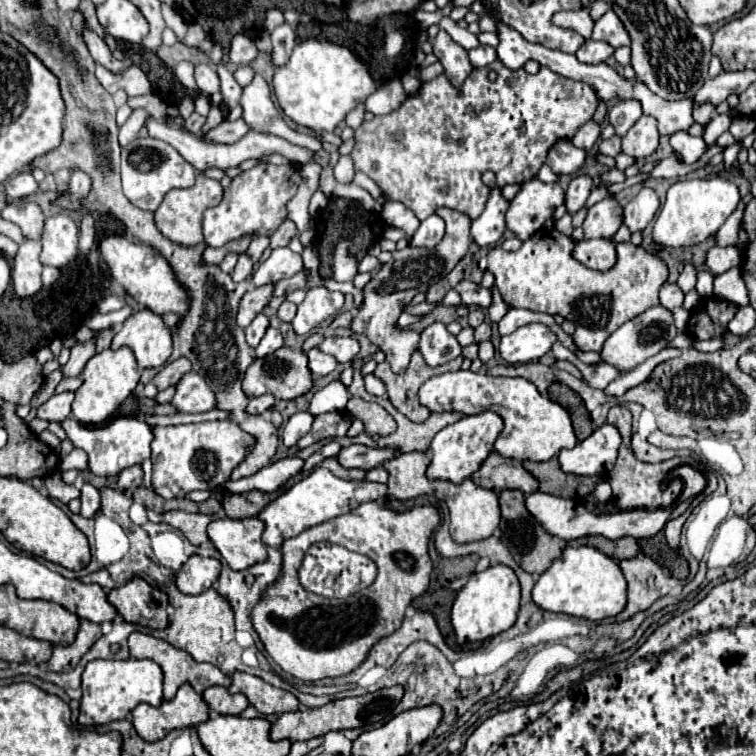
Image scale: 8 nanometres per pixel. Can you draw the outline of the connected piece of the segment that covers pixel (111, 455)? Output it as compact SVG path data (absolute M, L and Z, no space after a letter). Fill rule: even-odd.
M116 417L106 425L80 425L76 419L64 419L62 429L66 431L66 437L72 441L74 447L80 447L88 453L90 461L90 471L98 477L112 477L118 475L120 471L138 465L150 457L150 443L154 439L152 429L136 419L136 417Z

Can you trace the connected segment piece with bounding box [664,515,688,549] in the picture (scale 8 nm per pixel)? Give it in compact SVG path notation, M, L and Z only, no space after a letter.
M688 515L678 517L678 519L672 519L672 521L668 521L668 523L666 523L666 527L664 527L664 537L666 537L666 541L668 541L668 545L670 545L672 549L678 549L680 529L682 529L682 525L684 525L686 517L688 517Z

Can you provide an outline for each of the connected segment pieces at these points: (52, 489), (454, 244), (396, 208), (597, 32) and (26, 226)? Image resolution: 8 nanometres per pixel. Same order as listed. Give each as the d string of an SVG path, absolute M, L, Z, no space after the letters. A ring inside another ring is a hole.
M52 473L50 477L44 479L44 489L48 491L50 497L54 497L54 499L58 499L62 503L68 503L68 501L80 497L80 491L74 485L62 483L62 479L60 479L58 473Z
M438 209L436 211L442 219L446 219L446 235L444 239L430 251L430 249L416 249L406 247L402 251L394 251L392 259L382 265L382 269L370 279L364 287L364 305L358 309L358 315L352 321L352 331L358 335L366 335L376 347L386 353L386 361L392 365L394 373L404 373L412 353L418 349L420 333L418 331L400 331L396 329L396 319L404 311L406 303L420 291L426 291L430 285L438 283L446 277L456 263L466 255L470 247L470 217L454 209Z
M386 201L386 205L382 207L382 219L388 225L394 225L394 227L406 231L408 239L414 235L414 229L418 229L418 225L420 225L420 221L414 217L414 213L406 205L396 203L396 201Z
M612 9L594 23L592 39L604 41L604 43L608 43L614 49L630 45L630 35L628 35L624 23L618 19L618 15Z
M8 203L2 209L2 217L16 223L22 229L22 235L26 239L40 239L42 237L42 227L44 227L44 213L36 203L24 203L24 205L16 205L16 203Z

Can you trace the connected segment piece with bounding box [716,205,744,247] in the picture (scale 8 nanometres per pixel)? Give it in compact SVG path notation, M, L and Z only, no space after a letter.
M740 205L740 207L726 219L726 223L718 229L718 233L716 233L718 245L722 245L722 247L726 247L726 245L736 245L736 241L738 241L738 223L742 221L742 215L744 215L744 205Z

